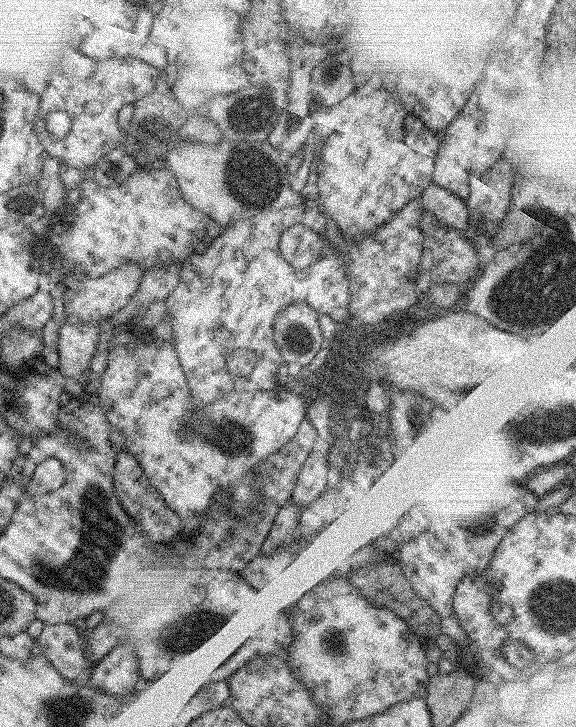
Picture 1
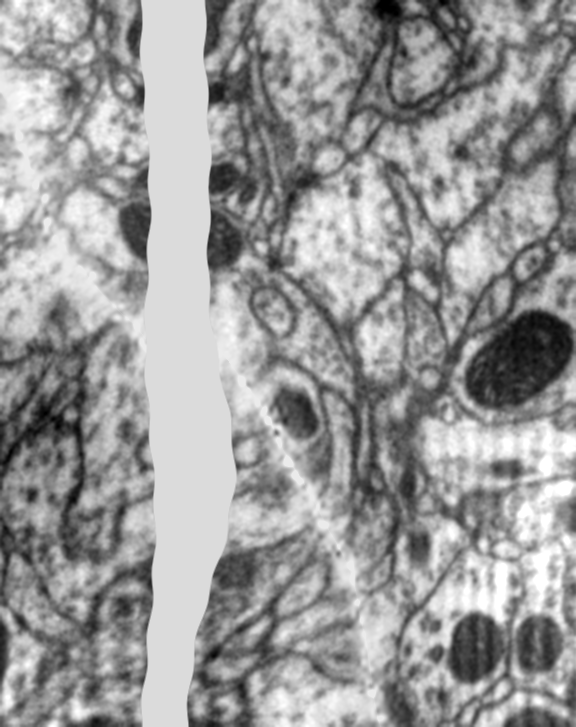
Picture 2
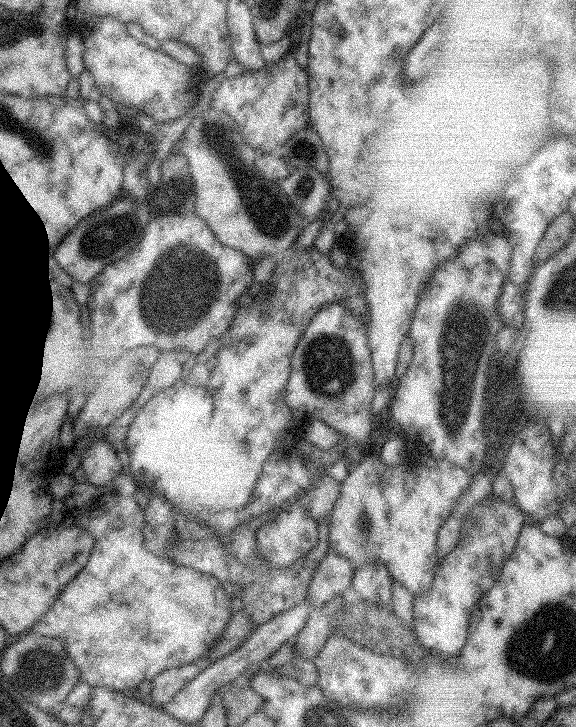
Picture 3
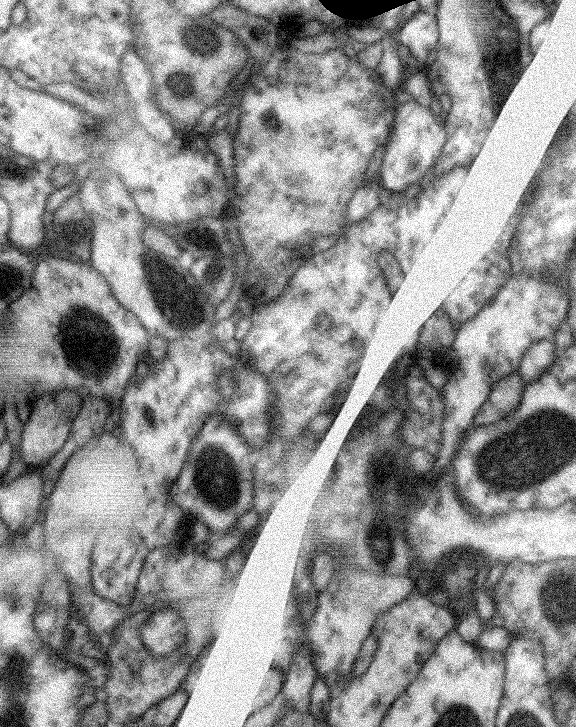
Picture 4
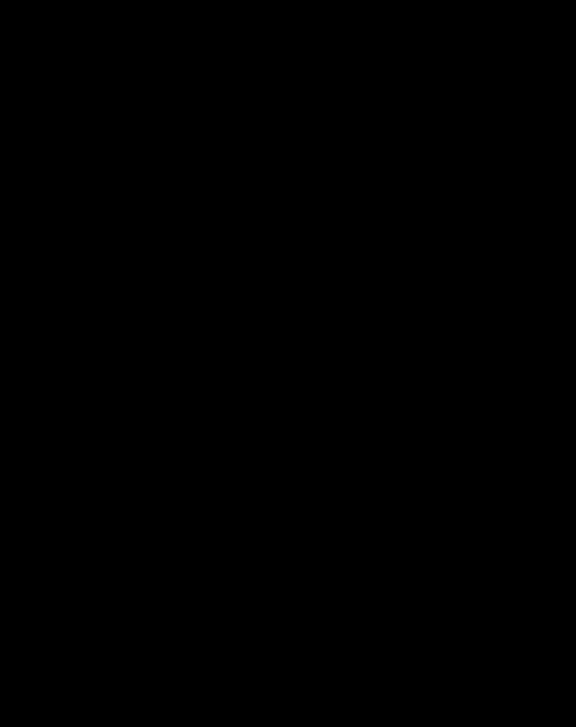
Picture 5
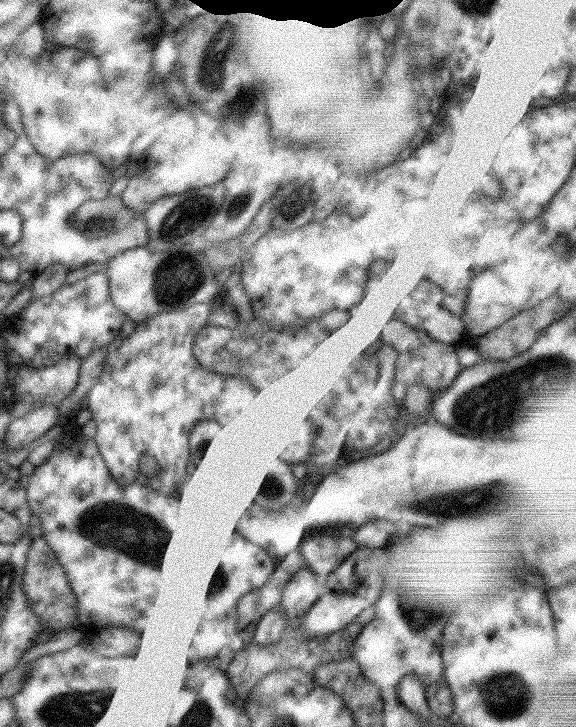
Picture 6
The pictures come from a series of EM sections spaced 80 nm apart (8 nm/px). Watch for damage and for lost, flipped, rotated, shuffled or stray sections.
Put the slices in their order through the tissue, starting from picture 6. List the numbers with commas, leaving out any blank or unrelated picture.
6, 1, 2, 4, 3

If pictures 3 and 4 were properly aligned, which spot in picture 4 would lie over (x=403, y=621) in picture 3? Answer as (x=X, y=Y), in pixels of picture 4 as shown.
(x=324, y=726)

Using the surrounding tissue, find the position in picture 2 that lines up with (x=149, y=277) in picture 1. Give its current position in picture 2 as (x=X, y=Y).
(x=56, y=352)

